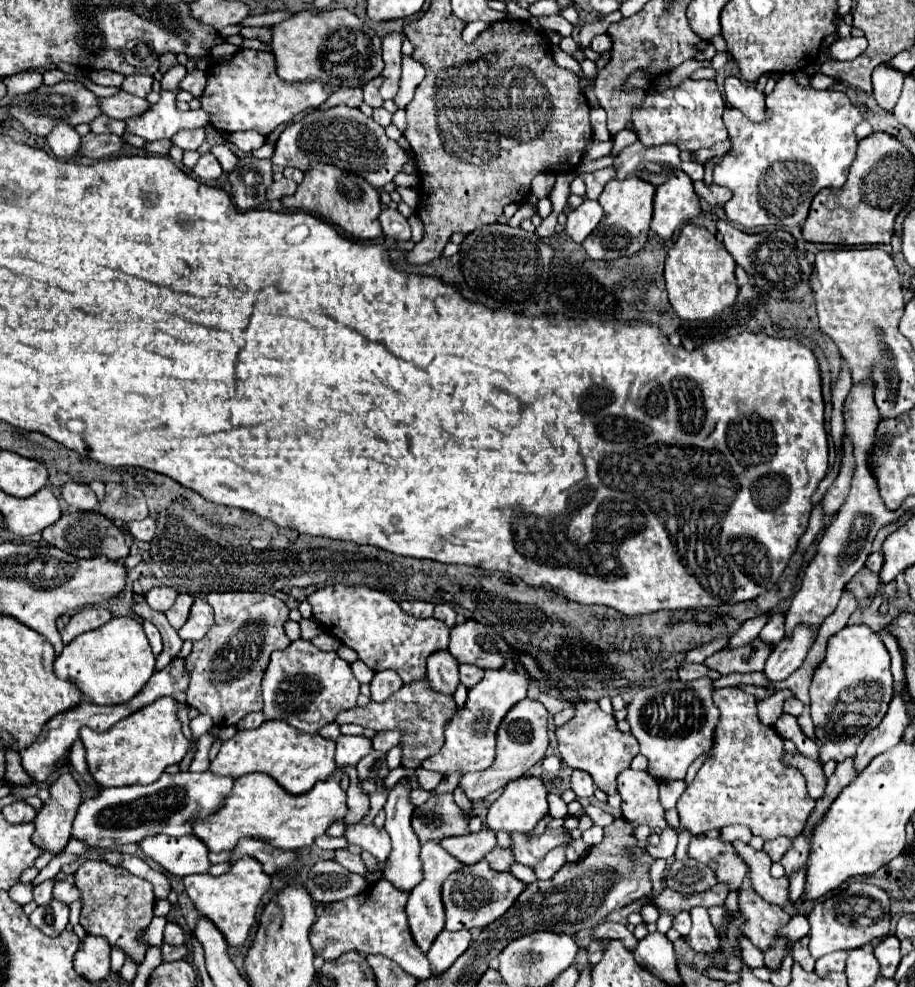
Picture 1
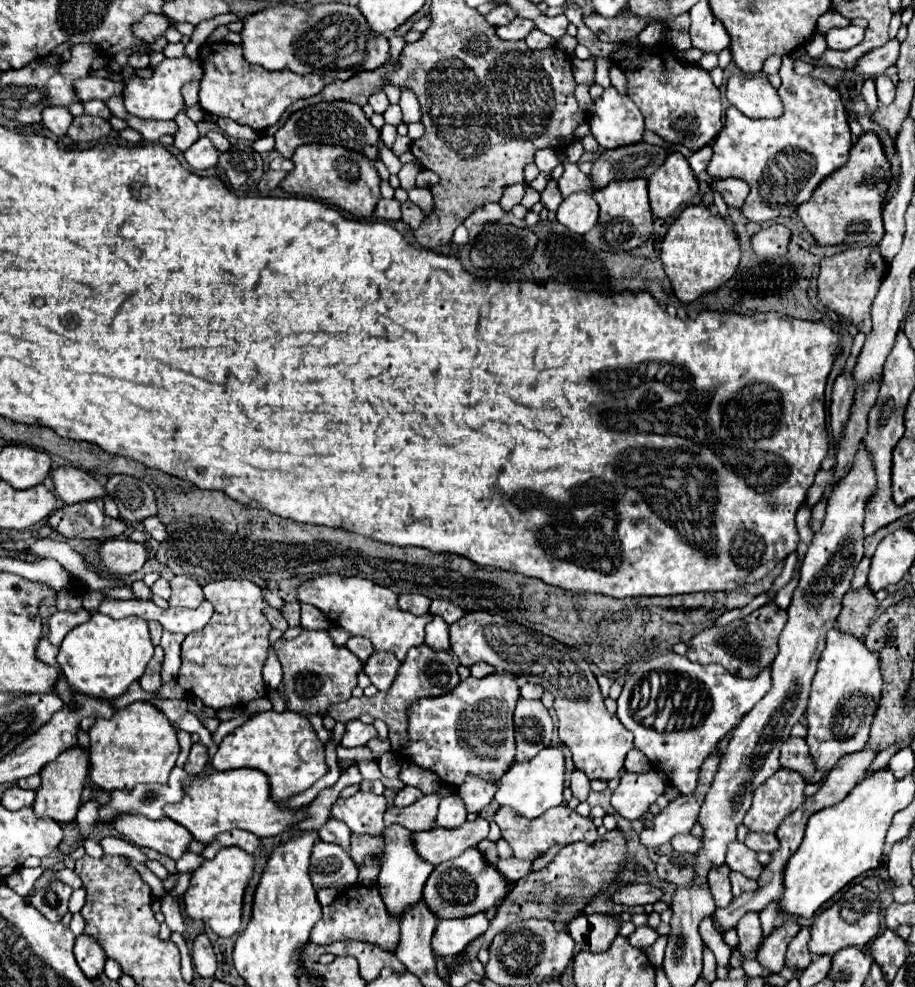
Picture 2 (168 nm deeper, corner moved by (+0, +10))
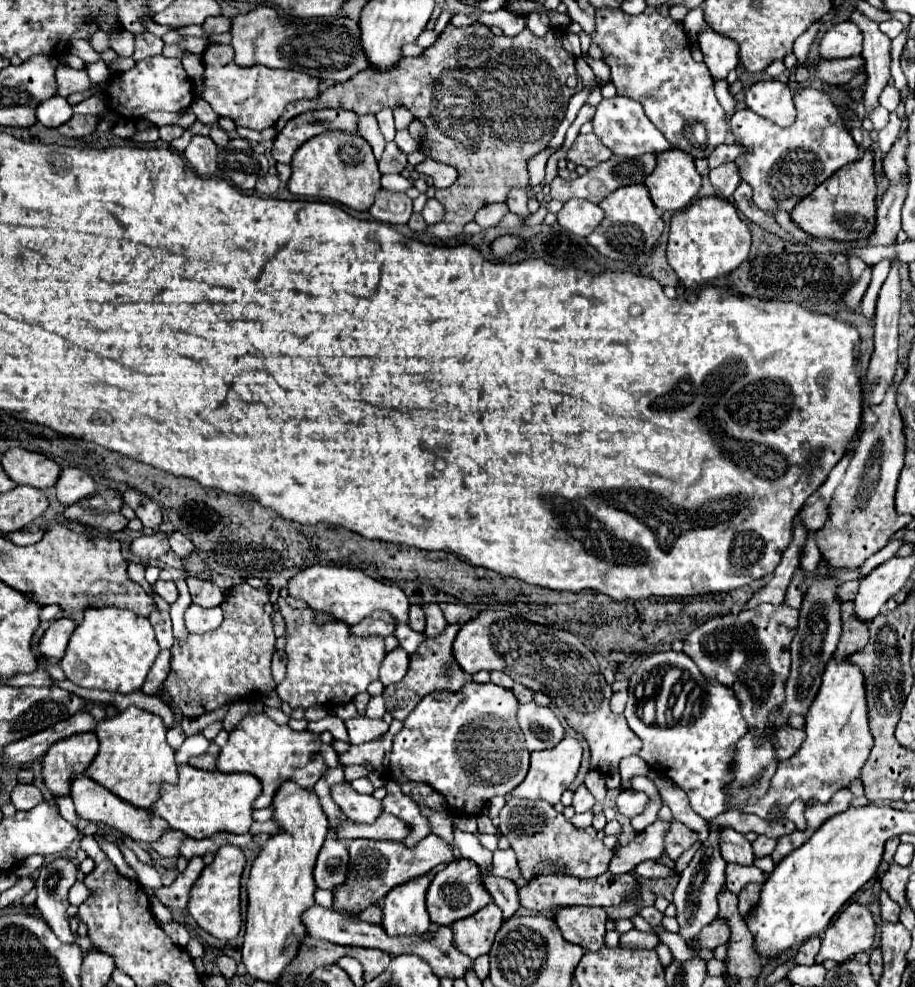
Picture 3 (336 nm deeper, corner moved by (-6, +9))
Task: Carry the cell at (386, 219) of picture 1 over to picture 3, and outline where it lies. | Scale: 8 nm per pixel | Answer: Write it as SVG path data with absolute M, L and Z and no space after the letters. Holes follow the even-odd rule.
M380 190L370 214L378 220L378 222L386 222L386 224L406 224L410 214L412 214L412 200L404 194L404 192L388 192L388 190Z

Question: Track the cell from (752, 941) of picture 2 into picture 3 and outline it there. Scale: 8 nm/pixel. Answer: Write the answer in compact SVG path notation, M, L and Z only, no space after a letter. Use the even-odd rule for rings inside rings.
M752 884L752 886L746 886L740 894L738 894L738 908L740 908L740 914L742 916L748 916L748 912L752 912L752 908L754 908L754 904L758 902L758 898L760 898L760 886L758 884Z

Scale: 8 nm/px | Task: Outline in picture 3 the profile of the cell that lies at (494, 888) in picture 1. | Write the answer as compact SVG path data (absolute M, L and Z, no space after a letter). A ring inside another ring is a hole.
M466 858L452 860L442 872L438 872L426 894L426 906L428 906L430 920L438 926L452 926L452 922L476 914L480 908L484 908L490 902L492 902L492 896L480 878L480 870L476 862L466 860Z

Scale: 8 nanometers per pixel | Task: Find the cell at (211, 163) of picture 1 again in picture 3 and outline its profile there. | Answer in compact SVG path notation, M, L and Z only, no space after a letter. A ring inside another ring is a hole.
M192 136L184 156L200 176L210 176L218 168L218 146L208 136Z

